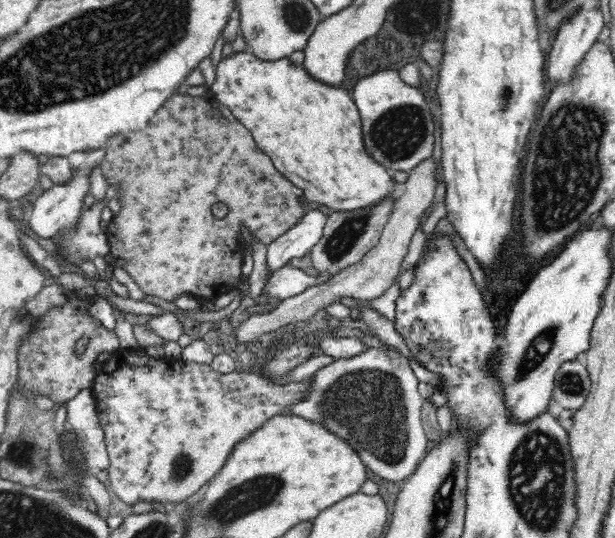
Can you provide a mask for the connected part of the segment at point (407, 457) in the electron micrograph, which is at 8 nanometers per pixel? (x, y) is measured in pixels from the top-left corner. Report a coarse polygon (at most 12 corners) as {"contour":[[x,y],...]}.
{"contour":[[384,347],[334,360],[287,414],[403,483],[425,457],[419,379]]}

